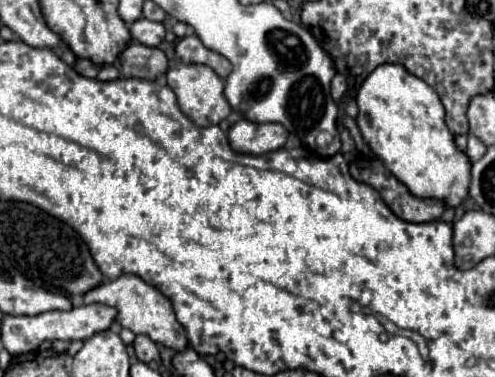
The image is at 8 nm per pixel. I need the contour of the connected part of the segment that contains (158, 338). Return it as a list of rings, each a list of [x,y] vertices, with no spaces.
[[[123,274],[117,280],[105,280],[97,288],[89,290],[83,296],[83,300],[85,300],[85,304],[99,302],[99,304],[107,304],[107,306],[117,308],[119,310],[117,324],[121,324],[123,328],[129,328],[135,334],[145,334],[145,336],[149,336],[157,344],[163,344],[163,346],[167,346],[171,350],[177,350],[177,352],[183,352],[189,346],[185,328],[181,328],[181,324],[177,322],[177,316],[173,312],[171,300],[167,296],[163,296],[151,284],[143,282],[139,276]]]

